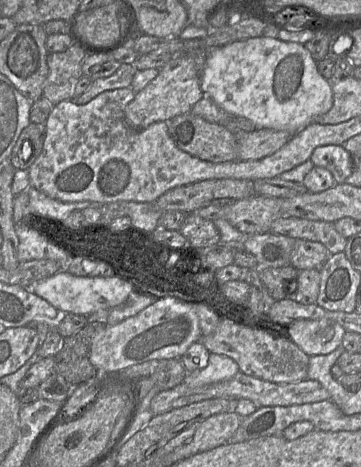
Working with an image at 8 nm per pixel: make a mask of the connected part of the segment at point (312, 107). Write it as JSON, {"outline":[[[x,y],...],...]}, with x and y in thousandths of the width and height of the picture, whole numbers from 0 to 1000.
{"outline":[[[706,79],[579,103],[557,156],[557,193],[632,244],[693,257],[712,276],[795,281],[809,289],[878,259],[922,225],[914,176],[878,148],[878,133],[842,96],[753,79]]]}

